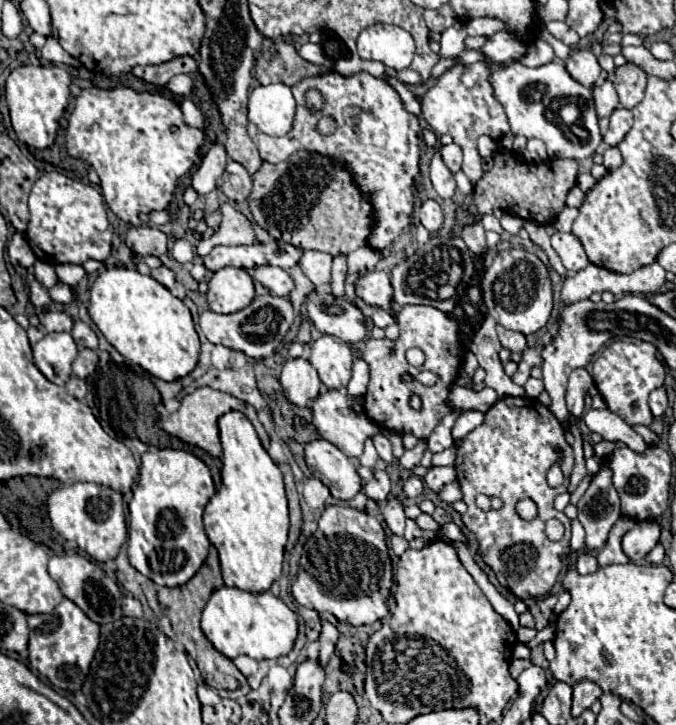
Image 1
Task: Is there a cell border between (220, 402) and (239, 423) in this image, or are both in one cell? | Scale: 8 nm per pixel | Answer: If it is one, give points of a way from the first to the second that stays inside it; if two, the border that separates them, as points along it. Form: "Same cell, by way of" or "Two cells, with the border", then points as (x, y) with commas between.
Two cells, with the border (221, 458), (222, 443), (220, 441), (220, 434), (217, 424), (218, 419), (223, 414), (225, 414), (225, 412), (231, 410), (243, 411)

